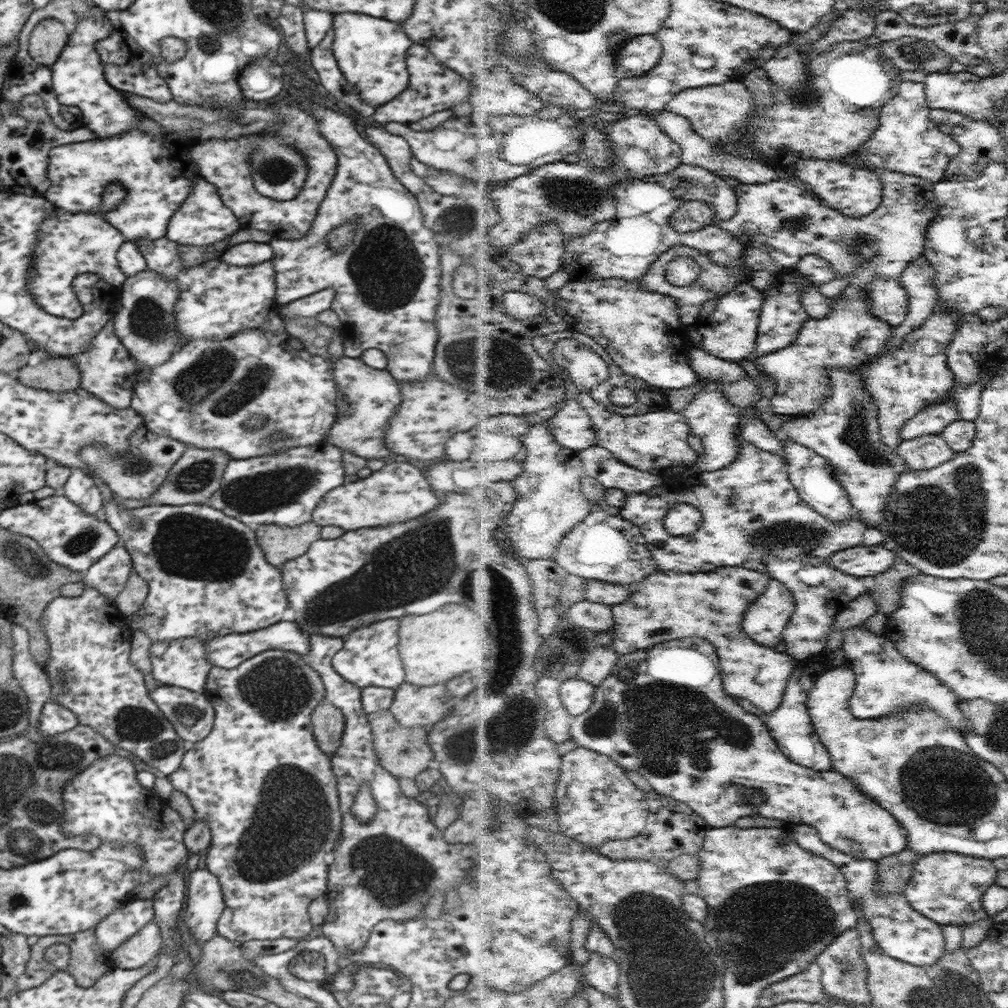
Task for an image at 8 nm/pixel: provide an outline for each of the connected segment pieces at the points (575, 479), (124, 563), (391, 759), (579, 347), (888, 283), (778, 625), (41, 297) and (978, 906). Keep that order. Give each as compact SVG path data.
M551 420L538 426L533 426L530 432L521 439L514 448L523 456L525 471L515 480L518 500L514 510L507 518L509 533L513 546L525 558L544 558L554 560L564 539L579 525L582 524L594 511L593 502L584 496L582 480L587 470L581 459L581 451L570 449L556 440Z
M117 545L100 558L99 562L88 568L83 575L82 583L114 602L125 588L133 570L130 553L123 545Z
M380 710L367 715L373 735L373 747L379 763L395 777L414 779L420 772L427 769L434 753L427 739L428 728L424 726L406 728L396 721L390 710Z
M576 338L559 340L553 356L553 362L561 366L567 377L570 376L577 386L584 386L588 390L592 390L597 382L606 380L611 375L611 366L603 355L588 343L582 344Z
M877 278L871 282L869 299L875 306L875 313L893 327L904 324L911 312L911 295L902 280Z
M773 579L768 591L756 601L746 614L745 629L753 639L775 647L784 641L784 631L798 604L792 590L783 582Z
M54 209L37 230L40 242L33 248L32 274L27 282L31 296L44 312L58 317L75 319L82 313L71 282L84 272L92 272L108 284L121 288L127 276L118 264L118 250L127 242L122 233L107 221L104 213L68 212Z
M930 853L921 855L913 879L904 892L923 915L943 925L962 928L989 918L983 907L983 895L995 884L997 869L992 861L956 853Z

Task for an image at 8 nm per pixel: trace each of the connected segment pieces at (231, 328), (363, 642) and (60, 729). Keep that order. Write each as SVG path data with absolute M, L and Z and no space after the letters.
M166 237L150 240L138 239L132 241L136 244L136 248L140 250L140 254L147 262L147 270L151 270L156 274L161 274L164 278L175 278L175 282L179 284L179 293L175 304L175 327L177 332L181 334L181 338L185 342L190 343L192 340L224 340L230 338L237 332L244 332L251 328L263 330L263 332L273 332L274 334L284 334L287 332L284 320L280 315L280 306L275 302L276 294L275 270L273 267L273 259L267 260L254 266L230 266L216 258L215 261L209 260L207 264L199 264L186 268L181 263L180 251L181 246L176 242L168 241Z
M387 619L356 629L345 638L343 648L333 657L332 667L356 688L398 688L405 681L404 667L398 651L399 626L400 619Z
M46 701L41 708L38 732L42 735L64 734L79 725L78 718L69 708L54 701Z

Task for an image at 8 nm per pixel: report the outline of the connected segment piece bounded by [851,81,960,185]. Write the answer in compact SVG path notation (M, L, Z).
M904 81L900 94L888 101L882 110L880 129L876 130L876 135L872 135L872 141L868 141L851 156L870 169L886 168L894 172L914 174L920 176L921 181L926 180L933 185L943 181L950 162L960 154L960 144L932 123L931 110L924 83Z

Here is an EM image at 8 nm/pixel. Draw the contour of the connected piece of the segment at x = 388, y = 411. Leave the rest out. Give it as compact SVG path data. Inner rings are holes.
M355 355L336 359L333 375L338 393L344 396L342 400L346 400L349 409L337 417L324 442L366 460L388 458L392 452L388 452L383 438L388 421L396 414L401 403L397 380L386 370L366 366L360 357Z

